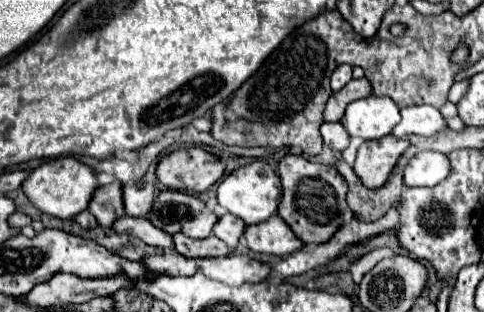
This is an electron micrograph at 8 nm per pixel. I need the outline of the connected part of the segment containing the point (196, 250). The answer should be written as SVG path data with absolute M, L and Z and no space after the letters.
M184 233L174 235L176 251L184 257L196 259L196 257L228 257L230 249L218 239L218 237L206 237L206 239L190 239Z

